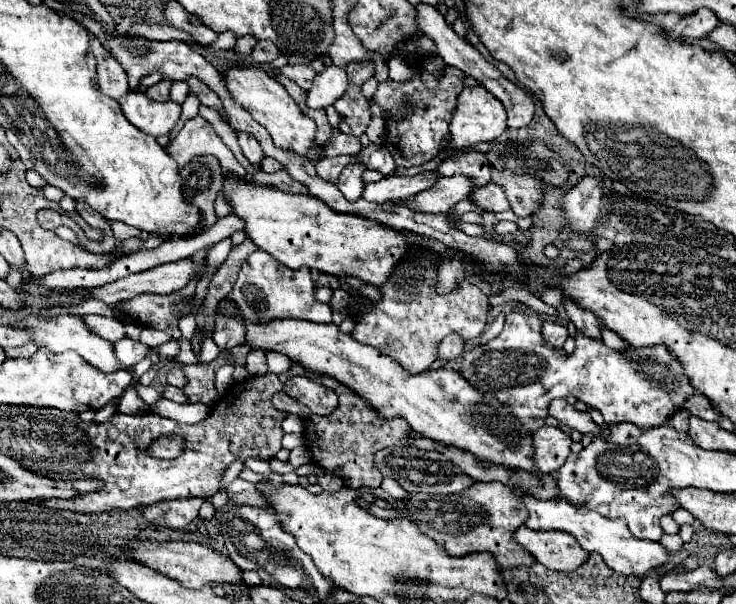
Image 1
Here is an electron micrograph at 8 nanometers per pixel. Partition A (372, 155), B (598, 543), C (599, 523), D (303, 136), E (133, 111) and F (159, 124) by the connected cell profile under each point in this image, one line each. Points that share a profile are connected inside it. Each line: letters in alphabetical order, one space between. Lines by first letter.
A
B C
D
E F

